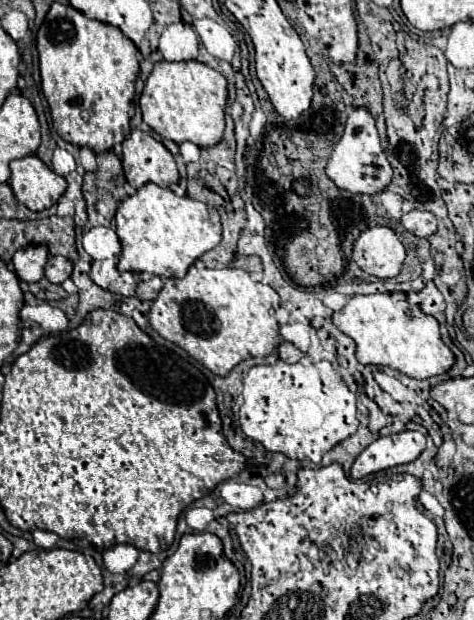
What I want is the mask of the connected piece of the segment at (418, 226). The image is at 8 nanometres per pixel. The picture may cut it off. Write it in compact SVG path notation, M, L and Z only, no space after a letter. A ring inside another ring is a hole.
M411 210L411 212L405 212L401 216L401 224L405 230L413 232L415 236L421 236L421 238L427 238L431 236L435 230L437 230L437 220L431 212L423 212L423 210Z

